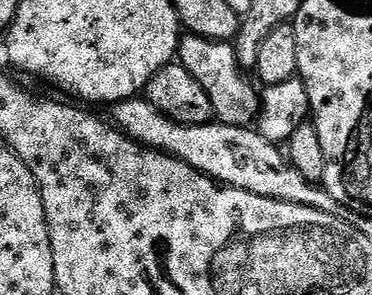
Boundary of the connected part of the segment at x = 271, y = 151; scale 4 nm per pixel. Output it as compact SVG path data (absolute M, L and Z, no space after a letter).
M133 99L121 101L111 110L111 120L117 129L121 129L126 136L138 145L144 145L147 149L158 149L161 153L169 153L172 157L182 159L190 167L194 167L200 173L205 173L213 181L233 189L245 189L254 195L262 195L279 201L289 201L305 205L318 211L326 211L335 217L341 216L342 206L336 202L328 193L328 190L319 184L302 179L293 165L288 164L287 156L280 153L273 142L265 139L255 128L242 125L221 125L209 123L207 125L180 125L172 121L166 115L159 113L156 108L146 99Z

